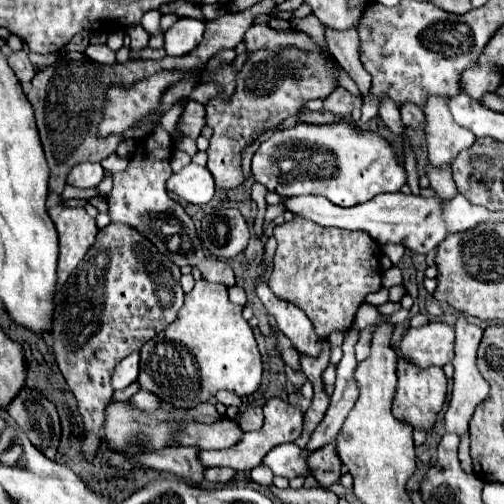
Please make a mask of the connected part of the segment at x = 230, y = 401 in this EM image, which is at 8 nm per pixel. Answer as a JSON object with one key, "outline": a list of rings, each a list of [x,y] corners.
{"outline":[[[219,391],[215,397],[217,397],[217,401],[219,401],[219,403],[223,403],[225,407],[229,407],[229,405],[241,407],[241,403],[243,403],[243,401],[241,401],[241,397],[237,397],[235,393],[229,393],[229,391]]]}

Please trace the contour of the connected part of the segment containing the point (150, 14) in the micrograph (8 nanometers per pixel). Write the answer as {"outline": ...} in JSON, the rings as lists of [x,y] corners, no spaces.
{"outline":[[[147,11],[147,13],[141,17],[141,27],[143,27],[149,35],[155,35],[155,33],[159,33],[159,19],[161,19],[161,13],[159,13],[159,11]]]}

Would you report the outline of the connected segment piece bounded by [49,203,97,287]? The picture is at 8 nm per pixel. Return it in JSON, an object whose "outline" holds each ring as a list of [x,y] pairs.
{"outline":[[[57,205],[49,209],[49,215],[59,233],[59,267],[57,267],[57,287],[61,287],[71,271],[79,265],[87,249],[95,243],[97,223],[83,207]]]}

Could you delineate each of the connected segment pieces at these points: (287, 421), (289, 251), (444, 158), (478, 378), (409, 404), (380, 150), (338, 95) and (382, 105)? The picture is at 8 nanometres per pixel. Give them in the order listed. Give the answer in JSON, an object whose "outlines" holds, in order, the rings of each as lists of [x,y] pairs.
{"outlines":[[[[271,397],[265,401],[263,405],[263,415],[265,415],[265,423],[259,431],[249,431],[243,435],[243,439],[229,447],[229,449],[223,449],[223,451],[203,451],[199,455],[201,463],[205,467],[231,467],[231,469],[237,469],[237,471],[245,471],[245,469],[253,469],[257,465],[261,465],[265,453],[279,445],[279,443],[289,443],[289,441],[295,441],[301,431],[303,431],[303,411],[299,405],[291,405],[289,401],[283,401],[279,397]]],[[[295,217],[289,223],[277,225],[273,231],[273,237],[277,239],[275,267],[273,267],[273,273],[267,281],[267,285],[271,287],[275,297],[289,301],[289,303],[297,305],[301,311],[305,311],[305,315],[313,323],[315,335],[323,337],[323,341],[327,341],[329,335],[335,331],[345,333],[347,329],[351,329],[355,313],[357,313],[359,305],[365,301],[365,295],[381,289],[381,265],[379,265],[381,249],[379,249],[379,243],[373,241],[371,235],[363,233],[363,231],[329,229],[329,227],[315,225],[313,221],[303,221],[299,217]]],[[[431,97],[423,107],[427,153],[433,165],[451,163],[459,151],[475,143],[475,135],[461,125],[455,125],[445,97]]],[[[459,319],[457,325],[455,325],[455,357],[451,361],[453,367],[455,367],[455,373],[453,373],[451,401],[449,401],[449,409],[445,413],[445,431],[447,433],[457,433],[459,437],[463,437],[467,433],[467,427],[469,427],[469,421],[471,421],[471,415],[473,415],[475,407],[483,399],[487,399],[487,393],[489,393],[489,385],[487,385],[487,381],[483,379],[483,375],[479,373],[479,369],[475,365],[481,335],[483,335],[483,329],[475,323],[467,323],[465,319]]],[[[399,359],[397,365],[397,391],[395,391],[395,405],[393,405],[393,413],[395,419],[399,421],[407,421],[413,429],[423,429],[423,431],[431,431],[437,415],[447,399],[447,377],[443,373],[441,367],[427,367],[427,369],[417,369],[415,365],[411,365],[409,361]]],[[[339,121],[335,125],[299,123],[291,129],[275,131],[255,151],[251,171],[253,171],[253,177],[257,183],[263,183],[269,191],[275,191],[283,197],[321,195],[341,207],[353,207],[357,203],[365,203],[371,197],[375,197],[377,193],[399,191],[407,183],[407,173],[397,163],[391,145],[385,139],[381,139],[377,133],[361,131],[359,127],[355,127],[353,123],[347,123],[347,121]]],[[[339,87],[339,89],[333,89],[333,93],[329,97],[323,99],[323,109],[335,113],[335,115],[343,115],[343,117],[349,117],[353,109],[361,109],[363,105],[363,97],[359,95],[351,95],[347,89]]],[[[379,97],[379,117],[389,127],[389,131],[399,135],[405,131],[405,125],[399,115],[399,107],[389,97]]]]}

